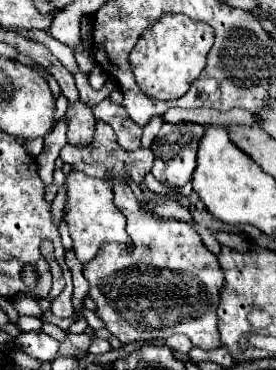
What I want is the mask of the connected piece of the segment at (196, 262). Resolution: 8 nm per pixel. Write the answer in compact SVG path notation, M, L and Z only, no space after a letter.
M107 176L105 182L113 188L113 202L129 214L127 234L133 240L133 250L109 244L83 268L85 278L91 284L89 296L95 300L97 314L107 330L123 344L147 338L165 340L183 334L197 348L211 350L213 342L219 346L217 308L225 276L217 262L217 254L205 248L201 236L191 226L171 218L145 214L125 182L113 176Z

